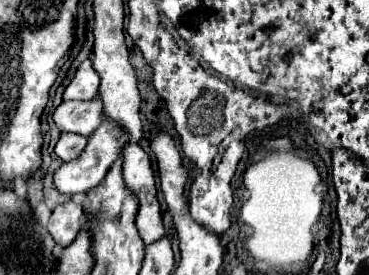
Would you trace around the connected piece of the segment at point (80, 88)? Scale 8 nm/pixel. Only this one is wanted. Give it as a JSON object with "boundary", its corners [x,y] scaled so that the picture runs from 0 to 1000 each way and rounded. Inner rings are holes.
{"boundary":[[[228,215],[195,287],[195,302],[179,316],[173,331],[173,360],[255,360],[266,345],[266,309],[271,309],[271,280],[249,244],[249,215]]]}

